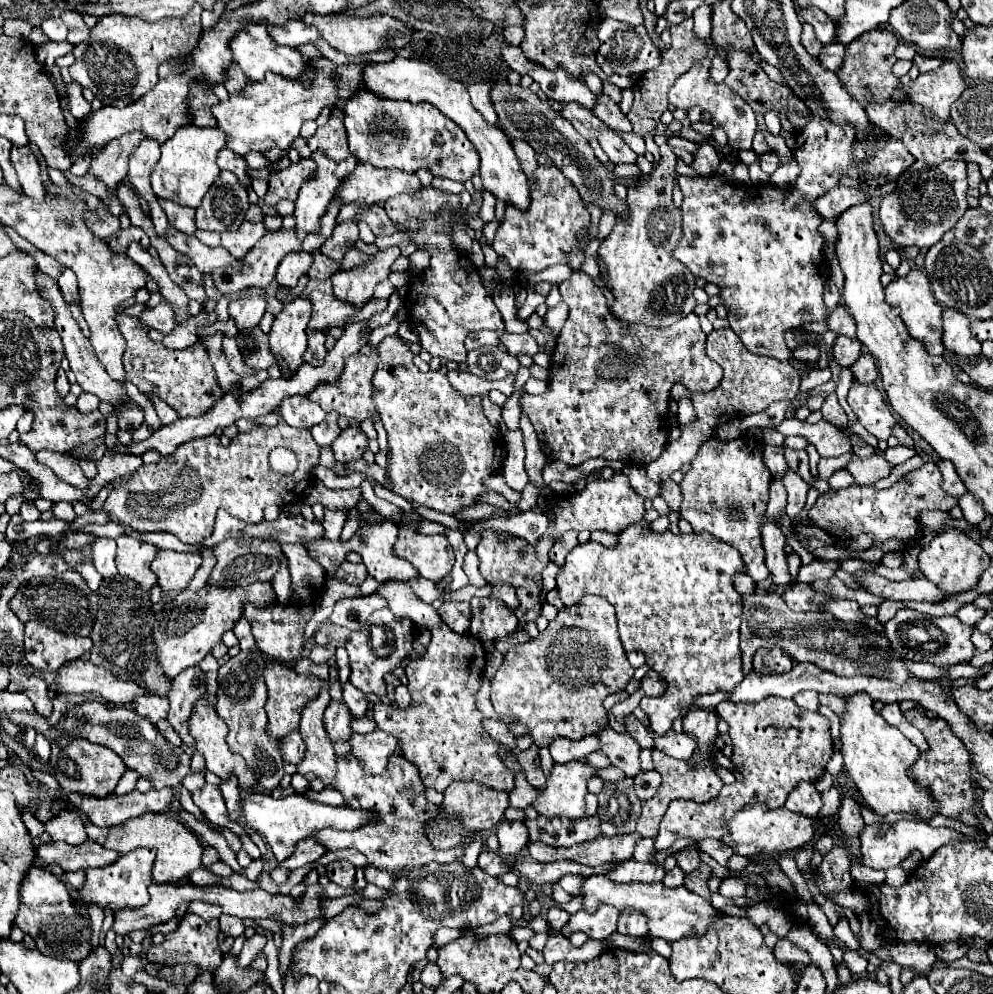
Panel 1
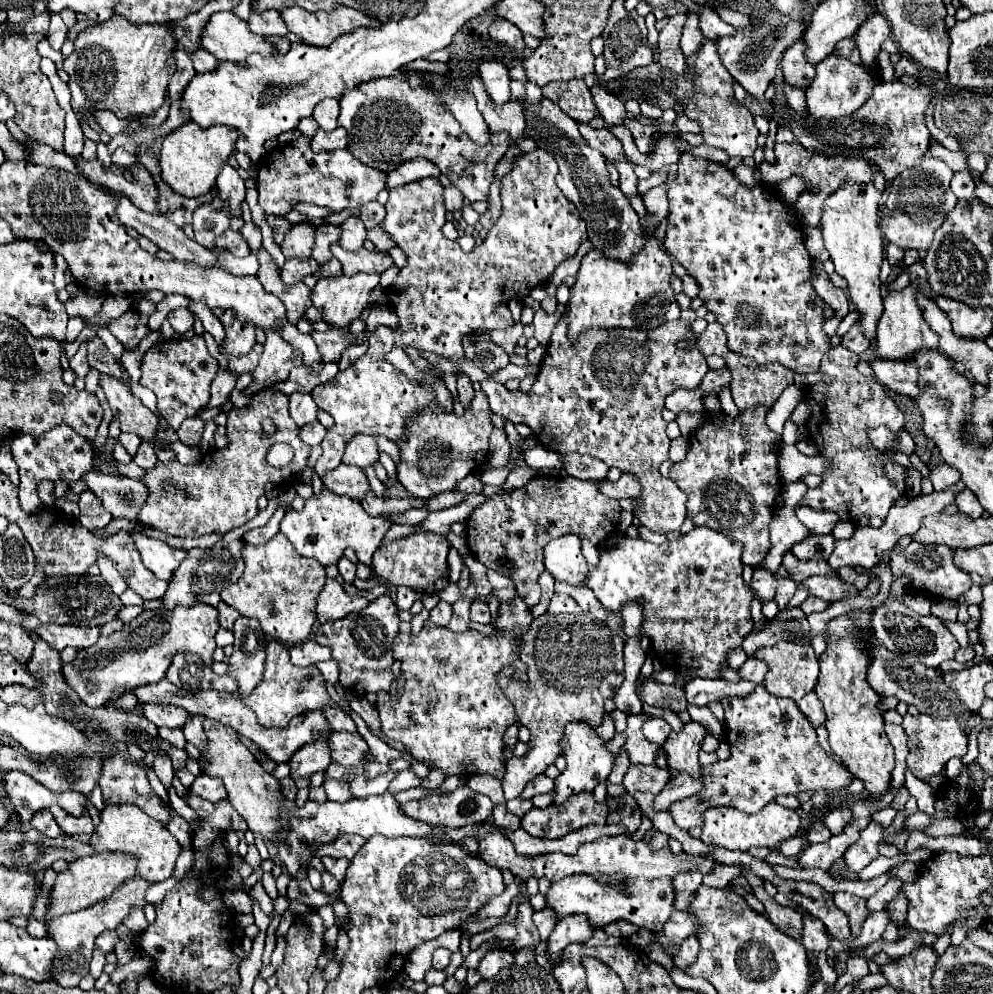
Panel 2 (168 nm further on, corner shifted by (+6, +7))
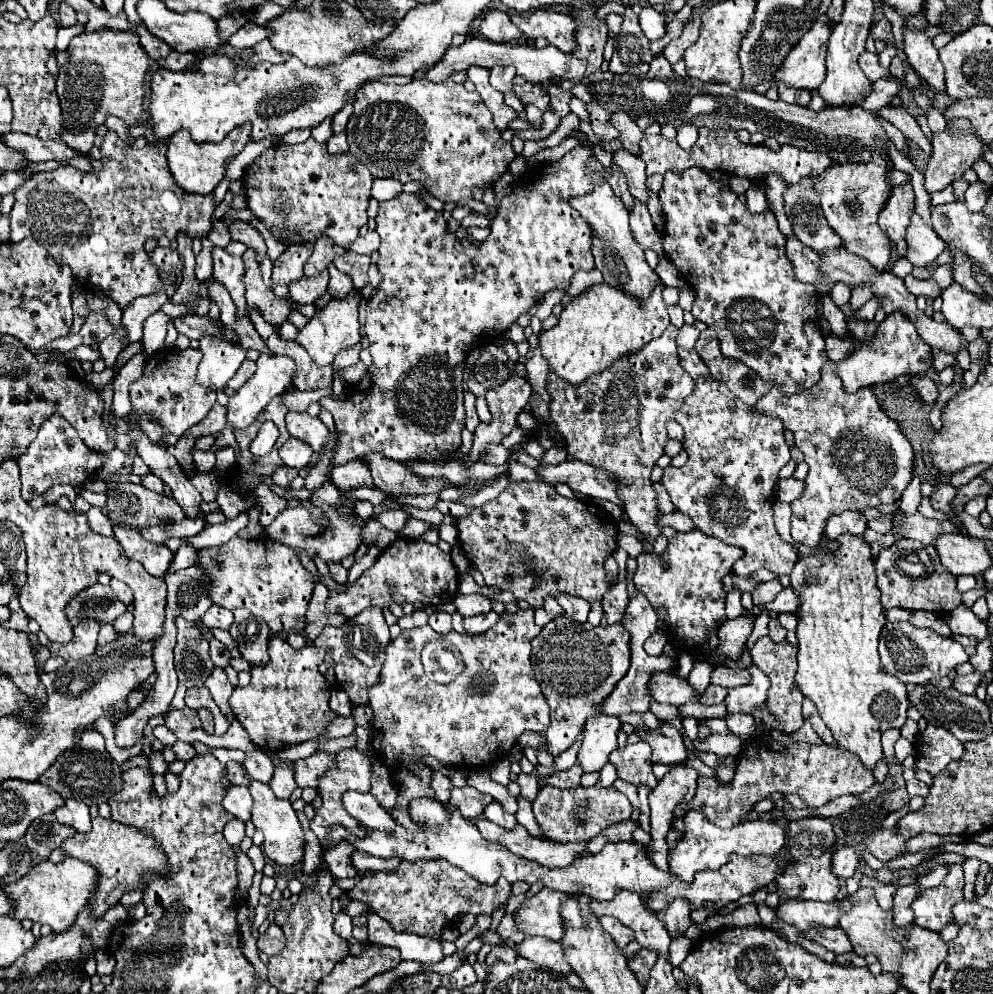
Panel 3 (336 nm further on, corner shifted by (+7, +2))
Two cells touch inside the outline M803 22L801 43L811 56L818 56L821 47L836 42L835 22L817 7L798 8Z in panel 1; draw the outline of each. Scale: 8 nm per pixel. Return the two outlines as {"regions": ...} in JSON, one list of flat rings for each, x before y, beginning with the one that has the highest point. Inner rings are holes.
{"regions":[[[817,7,798,8,800,22,807,22,814,29,814,34,823,45,836,42,835,22]],[[803,22,803,30,801,35,801,43,806,51,810,53,811,56,818,56,823,44,818,41,816,34,814,34,814,29,807,22]]]}

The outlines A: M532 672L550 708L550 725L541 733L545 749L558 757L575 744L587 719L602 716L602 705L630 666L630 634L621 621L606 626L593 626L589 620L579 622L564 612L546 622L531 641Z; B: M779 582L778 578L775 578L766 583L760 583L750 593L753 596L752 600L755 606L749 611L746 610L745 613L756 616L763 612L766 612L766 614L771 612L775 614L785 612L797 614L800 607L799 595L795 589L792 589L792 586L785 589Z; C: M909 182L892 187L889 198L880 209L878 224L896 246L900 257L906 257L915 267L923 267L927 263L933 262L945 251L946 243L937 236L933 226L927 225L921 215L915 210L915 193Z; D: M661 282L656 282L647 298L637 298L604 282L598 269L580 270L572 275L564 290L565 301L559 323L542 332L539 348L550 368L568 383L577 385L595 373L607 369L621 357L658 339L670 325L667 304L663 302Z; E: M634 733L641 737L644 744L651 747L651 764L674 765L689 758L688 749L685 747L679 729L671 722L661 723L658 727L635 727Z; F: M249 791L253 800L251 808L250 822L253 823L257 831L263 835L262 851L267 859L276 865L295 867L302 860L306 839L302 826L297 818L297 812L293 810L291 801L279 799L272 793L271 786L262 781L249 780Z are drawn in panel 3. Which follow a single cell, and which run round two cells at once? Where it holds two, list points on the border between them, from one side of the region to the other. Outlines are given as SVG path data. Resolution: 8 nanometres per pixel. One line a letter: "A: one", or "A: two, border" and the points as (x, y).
A: one
B: two, border (783, 587), (769, 603), (755, 606)
C: two, border (914, 206), (910, 210), (909, 222), (903, 234), (906, 256)
D: two, border (603, 282), (588, 285), (567, 299)
E: one
F: one

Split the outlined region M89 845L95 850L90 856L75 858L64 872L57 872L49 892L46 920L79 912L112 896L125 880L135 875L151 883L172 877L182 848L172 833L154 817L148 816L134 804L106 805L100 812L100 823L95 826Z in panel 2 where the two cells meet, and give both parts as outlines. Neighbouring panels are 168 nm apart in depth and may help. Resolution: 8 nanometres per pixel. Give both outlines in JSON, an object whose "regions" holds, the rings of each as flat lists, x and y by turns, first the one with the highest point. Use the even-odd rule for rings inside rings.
{"regions":[[[134,804,106,805,100,812,100,823,95,826,89,845,95,853,125,852,137,858,136,875,151,883,172,877,182,848,172,833,154,817,148,816]],[[102,852,90,856,75,858,68,863,64,872,57,872,54,885,49,892,46,920,52,917,79,912,112,896,117,888,124,884,125,880,132,879,136,875,137,858,125,852]]]}

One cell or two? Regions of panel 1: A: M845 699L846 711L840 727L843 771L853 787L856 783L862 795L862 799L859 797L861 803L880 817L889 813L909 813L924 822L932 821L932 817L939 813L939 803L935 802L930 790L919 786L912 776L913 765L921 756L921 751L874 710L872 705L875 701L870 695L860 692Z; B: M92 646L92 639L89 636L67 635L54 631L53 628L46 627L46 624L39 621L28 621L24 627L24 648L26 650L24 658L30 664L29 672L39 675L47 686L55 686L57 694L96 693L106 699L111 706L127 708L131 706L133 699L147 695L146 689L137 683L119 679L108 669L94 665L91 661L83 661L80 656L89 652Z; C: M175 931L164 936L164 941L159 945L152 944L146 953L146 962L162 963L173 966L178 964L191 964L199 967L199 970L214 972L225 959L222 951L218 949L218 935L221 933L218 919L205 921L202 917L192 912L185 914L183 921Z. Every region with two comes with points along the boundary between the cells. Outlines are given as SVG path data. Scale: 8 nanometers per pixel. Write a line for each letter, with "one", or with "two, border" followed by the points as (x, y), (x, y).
A: one
B: two, border (79, 658), (70, 660), (55, 671), (39, 670), (30, 667)
C: one

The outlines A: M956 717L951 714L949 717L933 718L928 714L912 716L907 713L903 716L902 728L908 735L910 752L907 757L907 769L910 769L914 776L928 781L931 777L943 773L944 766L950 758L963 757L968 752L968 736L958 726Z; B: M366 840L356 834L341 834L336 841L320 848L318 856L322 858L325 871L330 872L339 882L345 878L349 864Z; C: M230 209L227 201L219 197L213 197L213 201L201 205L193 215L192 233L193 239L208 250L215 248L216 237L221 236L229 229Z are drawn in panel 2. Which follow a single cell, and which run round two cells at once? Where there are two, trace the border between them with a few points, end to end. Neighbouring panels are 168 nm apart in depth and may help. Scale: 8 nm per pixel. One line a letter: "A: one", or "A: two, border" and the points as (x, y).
A: one
B: two, border (320, 856), (342, 857), (350, 861)
C: one

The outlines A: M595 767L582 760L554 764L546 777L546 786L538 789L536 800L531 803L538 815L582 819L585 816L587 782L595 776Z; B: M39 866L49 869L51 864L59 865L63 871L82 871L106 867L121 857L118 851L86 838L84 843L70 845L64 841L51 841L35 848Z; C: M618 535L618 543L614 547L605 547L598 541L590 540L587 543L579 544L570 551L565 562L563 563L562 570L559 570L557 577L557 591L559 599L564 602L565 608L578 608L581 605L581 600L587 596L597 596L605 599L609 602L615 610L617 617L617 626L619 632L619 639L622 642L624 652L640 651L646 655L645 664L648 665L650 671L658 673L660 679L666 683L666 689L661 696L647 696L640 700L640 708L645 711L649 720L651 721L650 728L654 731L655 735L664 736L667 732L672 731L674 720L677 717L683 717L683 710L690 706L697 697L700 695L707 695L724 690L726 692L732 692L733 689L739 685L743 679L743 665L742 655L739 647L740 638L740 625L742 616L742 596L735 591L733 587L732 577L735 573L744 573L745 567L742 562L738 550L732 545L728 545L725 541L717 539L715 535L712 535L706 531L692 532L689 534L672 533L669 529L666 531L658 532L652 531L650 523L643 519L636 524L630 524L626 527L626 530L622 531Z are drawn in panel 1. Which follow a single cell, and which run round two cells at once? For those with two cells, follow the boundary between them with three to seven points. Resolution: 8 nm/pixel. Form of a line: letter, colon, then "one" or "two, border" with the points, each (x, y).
A: one
B: one
C: one

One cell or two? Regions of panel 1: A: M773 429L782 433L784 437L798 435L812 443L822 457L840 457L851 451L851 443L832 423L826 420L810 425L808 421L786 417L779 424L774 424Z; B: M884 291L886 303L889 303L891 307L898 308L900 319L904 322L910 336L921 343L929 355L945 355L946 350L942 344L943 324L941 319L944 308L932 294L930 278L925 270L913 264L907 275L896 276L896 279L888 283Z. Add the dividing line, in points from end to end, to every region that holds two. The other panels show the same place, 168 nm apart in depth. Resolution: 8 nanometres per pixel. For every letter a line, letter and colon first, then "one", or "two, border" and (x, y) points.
A: one
B: one

